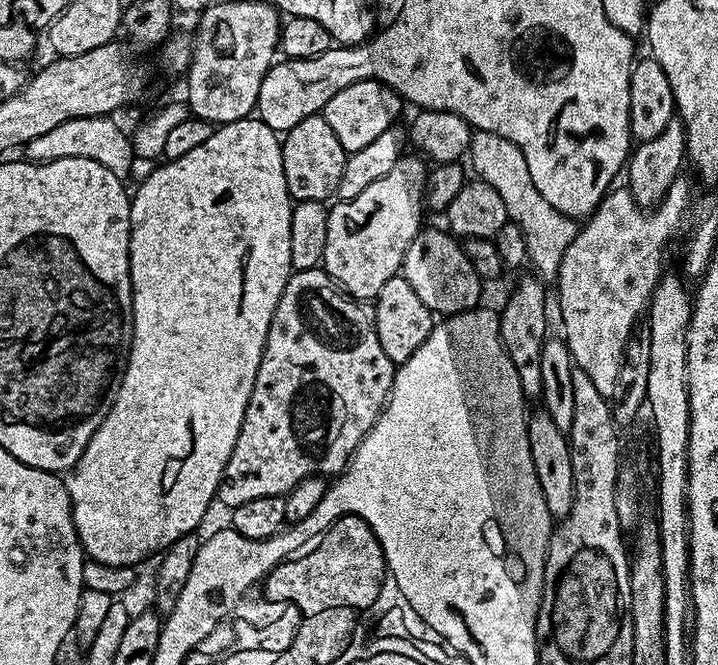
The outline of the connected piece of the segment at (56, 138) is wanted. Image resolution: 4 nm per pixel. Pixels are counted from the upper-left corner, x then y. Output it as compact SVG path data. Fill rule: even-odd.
M91 116L90 118L70 119L59 123L47 134L34 138L24 147L25 159L32 163L57 161L58 158L88 157L108 170L119 180L131 177L131 166L134 160L131 137L114 122L113 117Z

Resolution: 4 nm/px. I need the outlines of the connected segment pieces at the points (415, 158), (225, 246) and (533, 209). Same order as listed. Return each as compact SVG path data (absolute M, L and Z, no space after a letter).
M405 154L394 162L394 170L390 170L390 174L366 186L362 194L349 200L337 199L328 208L326 254L322 267L352 299L375 301L384 283L390 282L390 278L403 269L406 250L425 223L424 187L428 170L429 165L423 155Z
M259 118L235 120L229 124L222 124L210 134L210 138L206 138L206 142L202 142L202 146L197 146L196 149L190 150L190 154L182 154L182 158L169 160L156 166L148 178L139 181L135 185L136 192L134 188L134 191L131 193L130 282L132 283L132 345L128 351L128 366L124 369L123 376L120 377L120 388L116 392L116 400L112 403L112 409L109 410L106 418L98 426L98 430L90 438L90 442L86 446L82 458L77 462L75 468L71 469L70 475L66 480L70 502L72 503L72 517L74 518L76 533L80 539L80 545L84 547L85 557L89 560L96 560L98 563L104 563L106 566L112 567L139 566L138 564L142 563L147 556L152 556L155 552L155 556L163 553L176 539L182 538L183 535L190 532L196 532L200 528L198 526L203 522L204 515L207 514L212 500L214 504L214 501L217 499L220 490L220 480L226 470L226 462L230 462L230 454L234 450L234 442L238 442L238 430L242 430L242 418L246 414L246 406L250 402L250 390L254 390L254 378L258 374L258 366L262 362L262 354L266 346L266 334L270 330L270 322L274 318L274 310L278 310L278 298L282 298L282 290L286 290L286 282L290 279L294 271L290 262L290 214L292 213L294 201L291 194L286 190L286 174L282 170L281 143L281 137L276 131L270 126L263 124Z
M473 131L467 155L472 156L472 168L476 171L473 173L498 190L498 198L502 198L502 203L506 205L509 221L522 230L528 251L527 263L536 267L535 275L544 282L555 281L558 266L562 266L562 254L566 254L566 246L577 234L577 221L554 210L554 206L550 206L550 202L538 194L538 186L534 186L530 169L526 167L526 158L522 158L522 150L518 150L514 142L498 134Z

